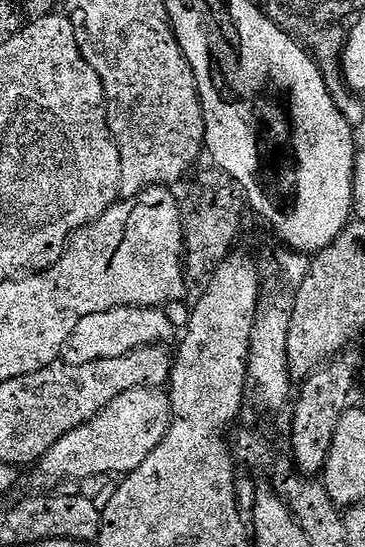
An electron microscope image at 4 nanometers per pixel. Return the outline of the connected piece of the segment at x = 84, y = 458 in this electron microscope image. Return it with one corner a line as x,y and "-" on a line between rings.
134,388
125,390
125,394
118,396
105,410
101,410
87,424
82,424
77,430
69,430
57,446
49,449
43,457
37,461
37,469
47,480
55,482
91,480
94,476
111,476
114,472
126,474
137,470
153,450
165,438
165,434
171,429
171,397
166,391
157,388

